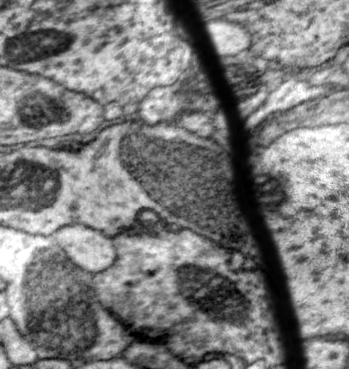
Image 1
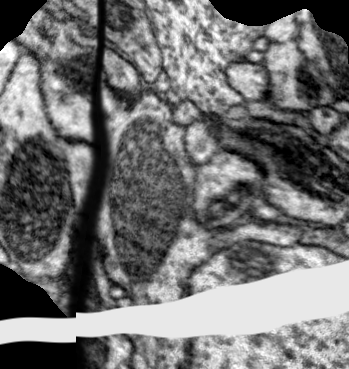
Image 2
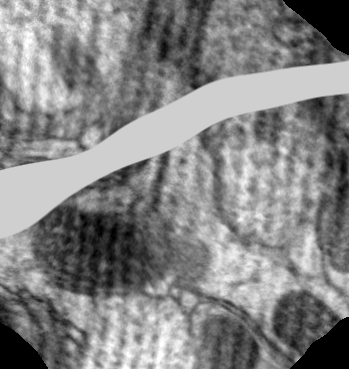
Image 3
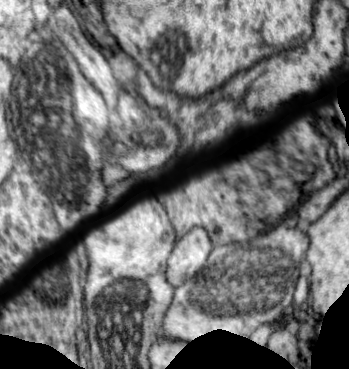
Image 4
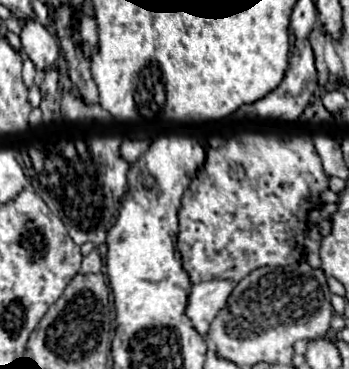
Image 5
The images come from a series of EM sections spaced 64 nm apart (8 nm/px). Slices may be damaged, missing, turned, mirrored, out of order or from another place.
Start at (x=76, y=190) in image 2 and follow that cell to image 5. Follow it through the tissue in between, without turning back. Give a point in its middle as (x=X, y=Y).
(x=207, y=300)

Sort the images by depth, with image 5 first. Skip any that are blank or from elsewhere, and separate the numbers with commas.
5, 3, 4, 1, 2

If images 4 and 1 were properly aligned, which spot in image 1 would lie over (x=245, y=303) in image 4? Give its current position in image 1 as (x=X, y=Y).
(x=39, y=308)

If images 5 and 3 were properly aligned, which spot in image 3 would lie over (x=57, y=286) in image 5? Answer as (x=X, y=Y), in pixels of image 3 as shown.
(x=181, y=335)

